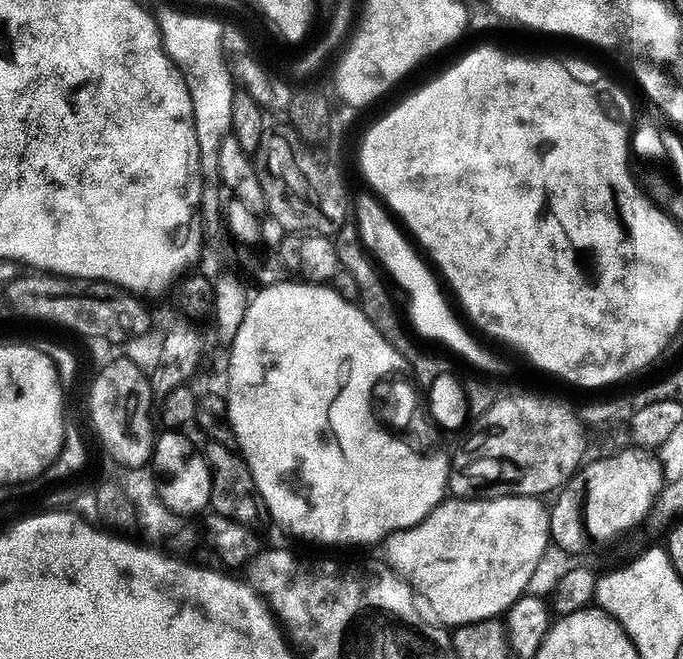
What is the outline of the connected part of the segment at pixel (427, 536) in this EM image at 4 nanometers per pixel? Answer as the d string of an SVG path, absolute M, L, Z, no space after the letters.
M490 496L487 498L445 498L441 500L436 509L422 522L418 522L409 528L403 528L397 532L389 534L387 540L383 541L382 553L383 559L389 568L396 571L396 575L401 576L412 588L413 593L421 601L428 603L428 608L433 612L431 615L435 617L441 625L459 626L461 624L469 624L470 622L478 622L479 620L494 620L503 617L507 613L508 608L519 596L527 593L527 583L530 580L530 574L534 571L540 556L547 550L550 545L550 533L548 530L549 509L544 508L545 501L534 496Z

